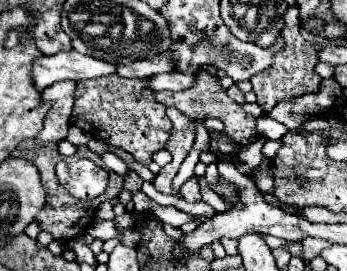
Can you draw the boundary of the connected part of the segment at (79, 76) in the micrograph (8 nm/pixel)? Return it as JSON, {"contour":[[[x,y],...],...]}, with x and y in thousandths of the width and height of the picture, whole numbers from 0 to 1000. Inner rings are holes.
{"contour":[[[219,185],[167,192],[150,207],[115,207],[92,229],[92,295],[110,339],[173,295],[242,295],[329,273],[329,244]]]}

